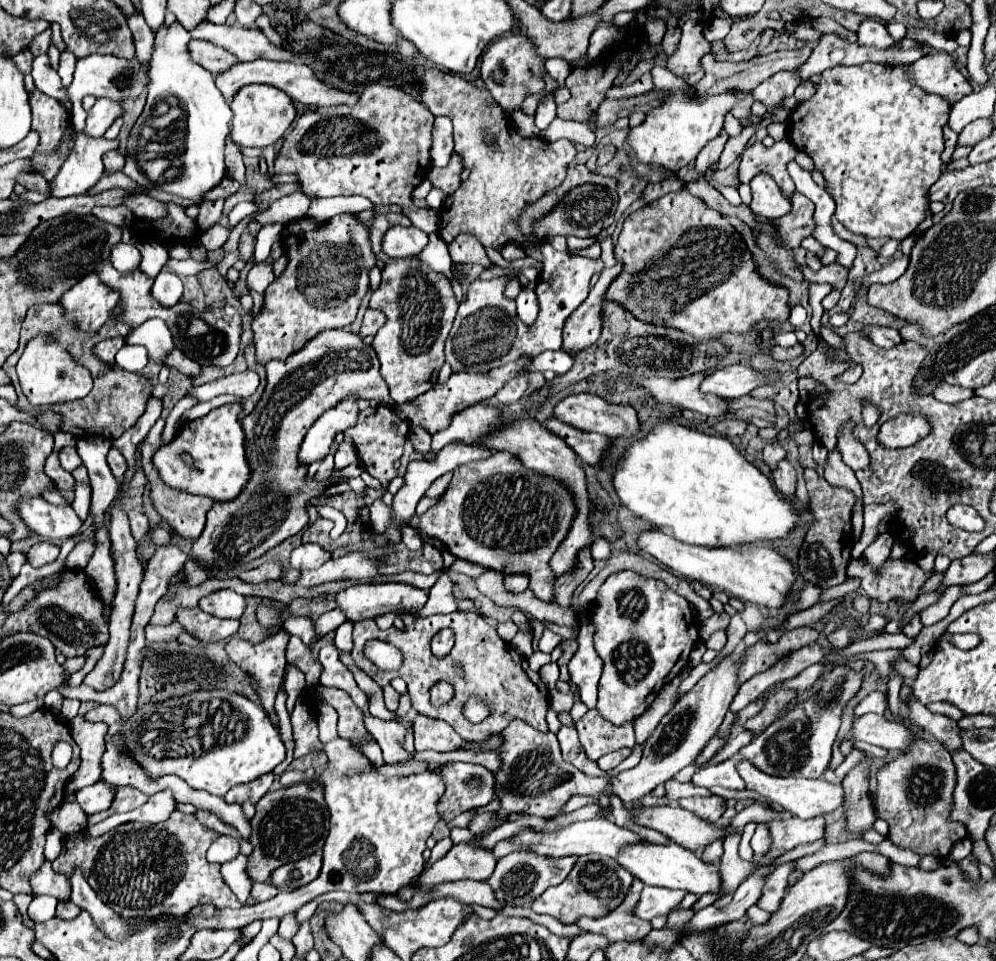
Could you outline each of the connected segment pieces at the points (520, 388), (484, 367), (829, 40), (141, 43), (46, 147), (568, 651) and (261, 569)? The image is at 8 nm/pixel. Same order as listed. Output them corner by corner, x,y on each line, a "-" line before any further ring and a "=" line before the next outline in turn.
517,377
511,379
503,389
499,389
495,397
501,405
513,405
525,395
525,389
527,389
527,377
=
539,243
537,251
543,257
543,269
537,281
537,297
541,309
535,323
525,325
517,317
515,301
505,297
507,277
471,283
467,299
459,303
457,317
445,341
445,361
453,367
453,371
487,373
509,361
517,361
523,355
535,357
543,351
555,351
561,347
563,323
585,301
589,293
589,281
593,273
603,269
603,261
559,253
549,243
=
823,35
811,57
805,61
805,65
797,67
797,77
801,83
809,81
813,75
823,73
825,69
837,67
837,65
861,65
865,61
873,63
911,63
923,57
923,51
919,47
913,49
873,49
873,47
861,47
847,43
845,39
837,35
=
137,11
133,15
129,15
127,23
129,23
129,29
131,29
133,39
135,39
137,57
139,57
141,63
147,63
151,59
151,51
153,51
153,45
155,45
155,33
147,27
143,15
137,13
=
38,89
29,95
29,103
32,111
31,130
41,135
37,151
51,153
57,147
65,127
71,123
71,117
59,105
59,101
45,97
=
561,639
561,643
559,643
559,647
561,647
561,657
559,657
559,661
557,661
557,665
559,665
559,669
561,669
561,681
565,681
565,683
571,683
571,677
569,677
569,673
567,673
567,663
569,663
569,659
575,655
575,651
577,651
577,641
573,641
573,639
=
269,561
263,565
257,567
257,569
251,569
251,571
243,571
239,577
245,579
245,581
251,581
251,583
261,583
261,581
278,581
281,578
283,567
275,561

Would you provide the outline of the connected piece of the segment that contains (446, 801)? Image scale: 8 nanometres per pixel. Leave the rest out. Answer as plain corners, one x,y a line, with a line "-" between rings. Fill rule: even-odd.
445,763
435,773
445,781
445,793
437,805
441,813
441,821
449,823
453,821
459,813
485,805
493,799
493,791
497,787
497,779
493,777
493,771
485,769
483,765
471,765
471,763
-
469,777
479,777
483,779
483,787
479,789
469,789
465,781

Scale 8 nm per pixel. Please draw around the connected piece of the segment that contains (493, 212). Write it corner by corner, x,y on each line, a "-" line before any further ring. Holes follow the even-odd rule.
425,69
419,89
421,103
433,115
445,115
453,121
455,151
463,157
463,167
469,169
469,177
447,197
443,209
439,209
439,235
443,241
447,243
459,233
469,233
485,247
497,249
505,243
529,245
527,241
533,241
533,237
525,237
517,231
515,217
527,201
539,199
547,189
553,189
565,179
565,169
577,153
575,145
567,139
549,143
539,137
521,137
511,127
511,119
505,111
497,109
491,95
465,81
461,75
-
487,137
491,137
493,143
487,143

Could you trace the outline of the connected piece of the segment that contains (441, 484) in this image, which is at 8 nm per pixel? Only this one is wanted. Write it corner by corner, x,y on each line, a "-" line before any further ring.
445,473
445,475
441,475
429,489
427,489
427,493
425,493
425,497
431,497
431,499
439,499
441,495
443,495
443,491
447,489
447,485
449,485
449,481
451,481
451,477
453,477
453,473

